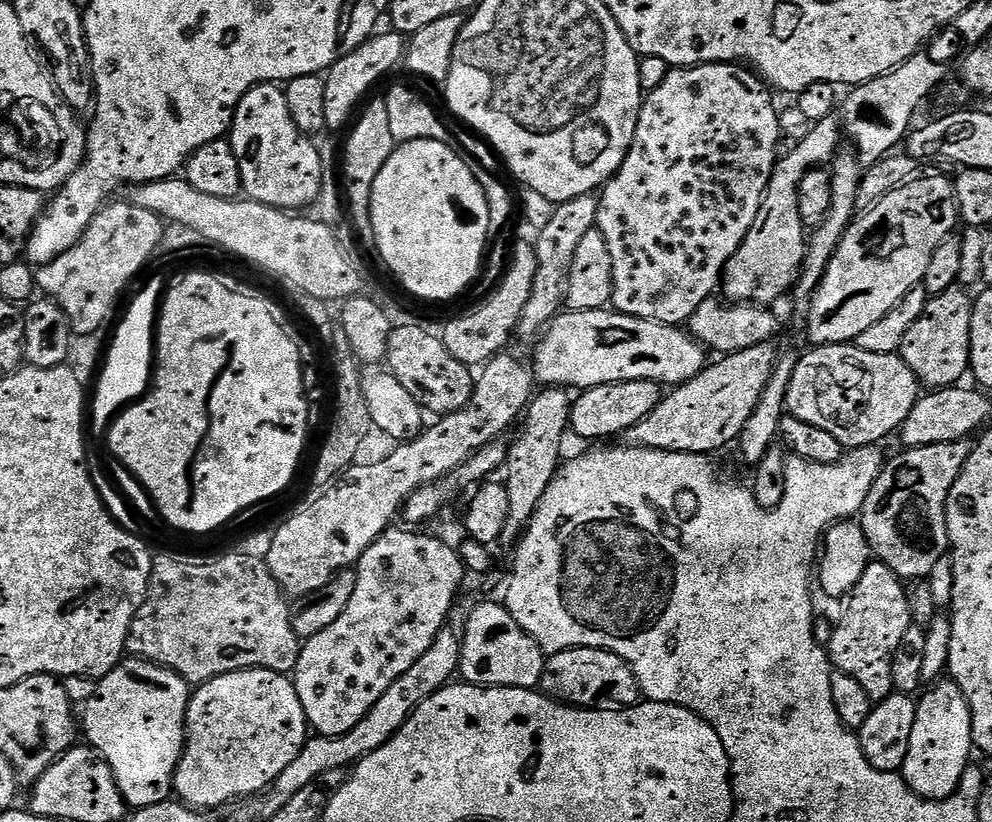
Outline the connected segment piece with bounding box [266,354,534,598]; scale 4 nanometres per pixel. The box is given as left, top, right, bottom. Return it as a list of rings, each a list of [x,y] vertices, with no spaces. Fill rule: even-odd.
[[[501,354],[492,357],[487,364],[479,369],[475,377],[473,396],[467,405],[457,412],[441,415],[435,422],[429,423],[419,436],[413,440],[406,440],[395,445],[396,448],[389,456],[381,460],[372,460],[369,464],[356,462],[346,469],[339,479],[333,481],[319,493],[317,500],[309,502],[305,508],[300,508],[280,529],[272,532],[272,545],[266,557],[270,574],[274,574],[280,587],[289,597],[301,596],[307,598],[322,586],[329,583],[337,572],[351,569],[366,554],[369,546],[376,541],[383,532],[393,527],[395,516],[401,515],[404,503],[410,494],[417,492],[422,486],[435,484],[444,476],[448,476],[458,466],[462,466],[482,446],[492,440],[501,439],[504,431],[515,425],[523,417],[529,400],[534,395],[534,377],[531,367],[524,364],[516,356]]]

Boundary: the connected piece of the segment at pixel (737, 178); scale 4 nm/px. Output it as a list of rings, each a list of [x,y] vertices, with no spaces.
[[[733,62],[730,64],[695,64],[693,68],[672,68],[666,74],[666,78],[662,78],[662,86],[658,86],[658,90],[647,93],[643,97],[638,126],[634,130],[634,142],[620,169],[604,185],[598,196],[600,205],[596,215],[596,227],[600,229],[602,238],[606,238],[606,250],[610,250],[610,262],[614,270],[611,307],[615,311],[634,318],[653,320],[659,324],[680,326],[691,318],[694,310],[702,306],[702,302],[710,299],[715,293],[712,292],[715,288],[717,291],[729,258],[742,246],[750,226],[754,226],[754,218],[758,218],[758,210],[764,201],[768,183],[772,180],[772,171],[776,165],[778,153],[781,151],[780,116],[776,113],[776,104],[772,101],[771,94],[773,95],[766,87],[765,81],[755,71]]]

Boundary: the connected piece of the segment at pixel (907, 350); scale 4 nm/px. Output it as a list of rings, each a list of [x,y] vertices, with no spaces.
[[[957,286],[937,296],[929,296],[922,318],[910,326],[898,355],[914,370],[925,389],[951,388],[970,372],[970,322],[973,297],[967,287]]]

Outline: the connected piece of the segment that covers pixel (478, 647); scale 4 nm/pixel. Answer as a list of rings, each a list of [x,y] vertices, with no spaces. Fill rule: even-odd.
[[[503,603],[478,605],[462,627],[460,645],[459,675],[467,683],[486,688],[539,689],[546,653],[526,630],[522,630],[522,626],[518,626]]]

